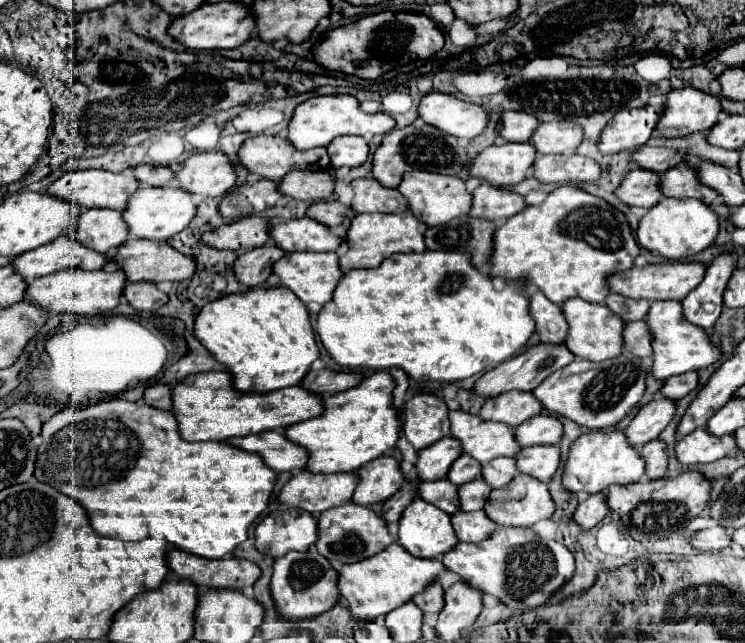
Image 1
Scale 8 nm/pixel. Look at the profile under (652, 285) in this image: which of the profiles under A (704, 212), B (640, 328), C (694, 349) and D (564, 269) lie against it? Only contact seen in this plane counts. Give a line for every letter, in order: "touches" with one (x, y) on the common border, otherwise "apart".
A: touches (678, 261)
B: apart
C: touches (666, 299)
D: touches (614, 274)

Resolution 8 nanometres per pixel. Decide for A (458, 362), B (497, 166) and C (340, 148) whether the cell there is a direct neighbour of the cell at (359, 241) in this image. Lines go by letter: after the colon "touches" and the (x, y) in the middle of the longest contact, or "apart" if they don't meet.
A: touches (387, 258)
B: apart
C: apart

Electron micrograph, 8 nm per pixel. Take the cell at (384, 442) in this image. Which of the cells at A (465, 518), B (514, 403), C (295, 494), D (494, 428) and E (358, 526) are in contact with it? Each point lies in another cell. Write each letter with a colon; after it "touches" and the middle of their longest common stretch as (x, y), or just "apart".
A: apart
B: apart
C: touches (328, 472)
D: apart
E: apart

